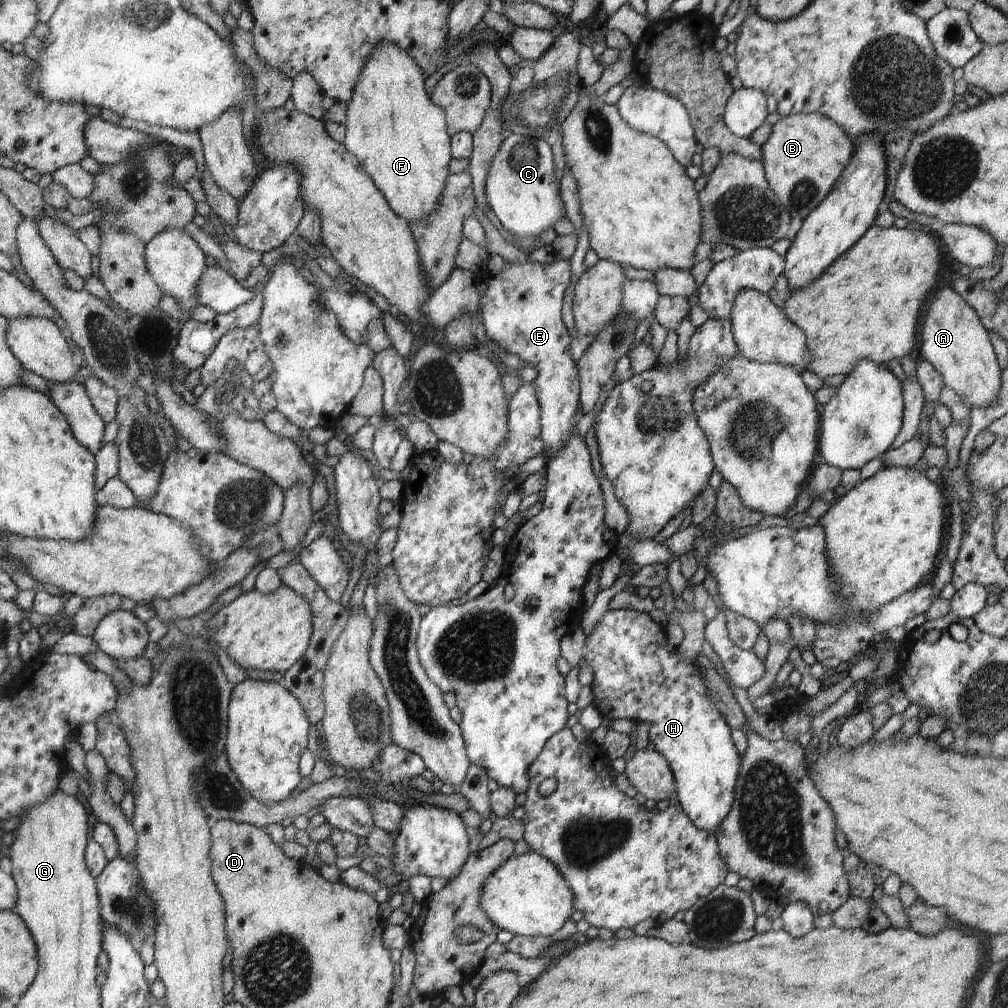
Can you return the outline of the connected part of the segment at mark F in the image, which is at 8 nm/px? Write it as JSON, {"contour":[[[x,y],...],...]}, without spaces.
{"contour":[[[380,41],[362,65],[345,117],[344,146],[366,169],[390,208],[408,224],[438,210],[452,158],[444,111],[426,93],[425,78],[406,50]]]}

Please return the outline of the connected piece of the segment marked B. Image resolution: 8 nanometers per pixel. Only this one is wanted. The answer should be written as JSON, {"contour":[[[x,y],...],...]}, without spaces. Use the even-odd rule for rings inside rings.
{"contour":[[[798,113],[782,117],[771,126],[768,140],[761,146],[761,163],[770,188],[777,194],[784,207],[788,209],[791,218],[804,220],[815,206],[833,189],[836,179],[850,160],[854,144],[845,130],[842,130],[831,118],[816,113]]]}

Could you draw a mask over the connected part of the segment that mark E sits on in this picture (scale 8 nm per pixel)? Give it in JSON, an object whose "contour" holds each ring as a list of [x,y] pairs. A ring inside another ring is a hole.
{"contour":[[[560,258],[551,263],[532,262],[528,259],[524,263],[507,262],[499,274],[490,275],[484,296],[479,300],[482,310],[482,322],[485,325],[488,339],[497,343],[504,351],[516,354],[522,362],[534,367],[538,374],[531,382],[536,389],[540,405],[541,437],[545,442],[544,456],[557,453],[565,440],[576,431],[573,422],[579,404],[579,372],[577,364],[570,355],[571,336],[562,321],[562,304],[564,291],[571,281],[570,260]]]}

